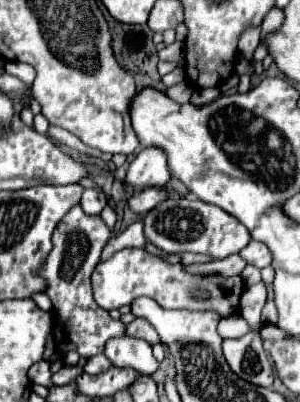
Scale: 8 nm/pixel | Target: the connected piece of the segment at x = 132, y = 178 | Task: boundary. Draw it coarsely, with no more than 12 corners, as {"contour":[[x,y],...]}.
{"contour":[[143,148],[127,170],[131,198],[165,186],[169,170],[163,150]]}

